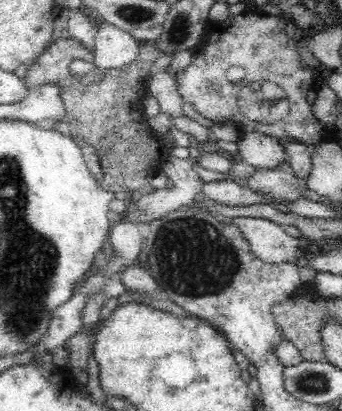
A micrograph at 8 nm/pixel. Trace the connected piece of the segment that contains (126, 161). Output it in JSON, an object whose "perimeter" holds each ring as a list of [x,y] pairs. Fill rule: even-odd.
{"perimeter":[[[60,37],[58,40],[50,42],[43,54],[30,64],[29,71],[25,76],[25,88],[30,90],[30,92],[41,85],[60,85],[60,96],[63,98],[66,111],[68,111],[65,120],[65,123],[68,124],[68,130],[70,130],[72,135],[77,134],[82,137],[83,140],[92,146],[93,151],[99,154],[99,163],[106,174],[102,181],[102,188],[112,194],[119,191],[128,192],[130,189],[130,191],[135,191],[137,196],[146,195],[151,190],[149,179],[154,174],[163,172],[161,166],[166,158],[169,157],[168,145],[158,133],[152,129],[141,129],[146,122],[142,102],[148,90],[148,74],[151,72],[153,63],[161,58],[164,53],[156,47],[155,42],[152,40],[138,40],[138,42],[139,54],[133,64],[120,69],[104,69],[102,70],[104,77],[99,81],[95,81],[90,77],[80,78],[69,70],[70,63],[74,60],[83,60],[96,66],[94,48],[88,49],[88,47],[84,47],[75,38]]]}

